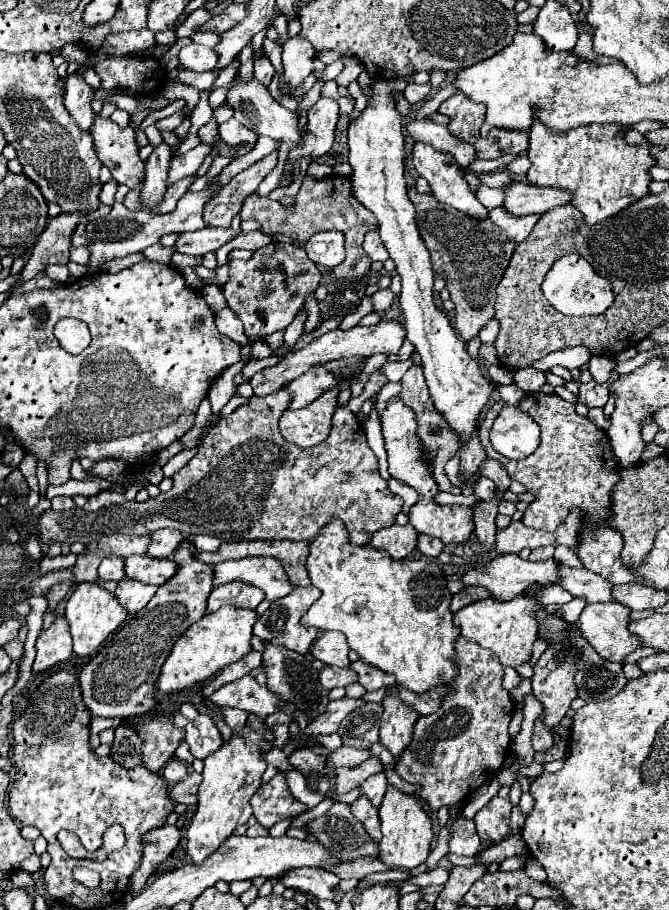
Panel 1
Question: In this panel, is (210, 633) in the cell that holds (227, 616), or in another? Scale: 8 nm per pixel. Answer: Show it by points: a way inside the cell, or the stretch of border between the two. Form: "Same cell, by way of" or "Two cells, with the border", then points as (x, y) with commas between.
Same cell, by way of (219, 625)

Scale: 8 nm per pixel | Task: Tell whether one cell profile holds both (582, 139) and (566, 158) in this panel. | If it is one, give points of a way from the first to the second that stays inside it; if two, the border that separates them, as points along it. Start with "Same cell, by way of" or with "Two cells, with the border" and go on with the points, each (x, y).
Same cell, by way of (578, 152)

